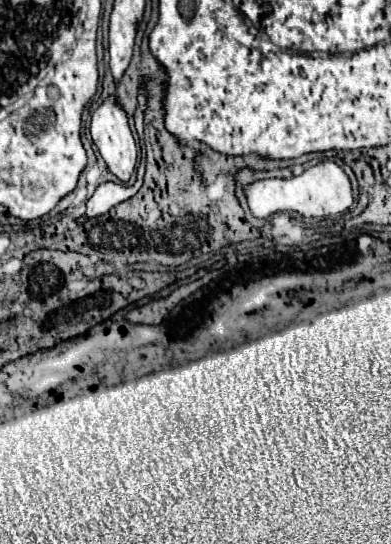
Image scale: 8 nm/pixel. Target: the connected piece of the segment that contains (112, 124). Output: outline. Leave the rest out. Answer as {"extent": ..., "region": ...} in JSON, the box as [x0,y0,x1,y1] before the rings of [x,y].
{"extent":[91,95,137,181],"region":[[[111,95],[91,115],[91,139],[97,145],[109,171],[121,181],[129,181],[137,165],[137,145],[129,129],[127,113]]]}

